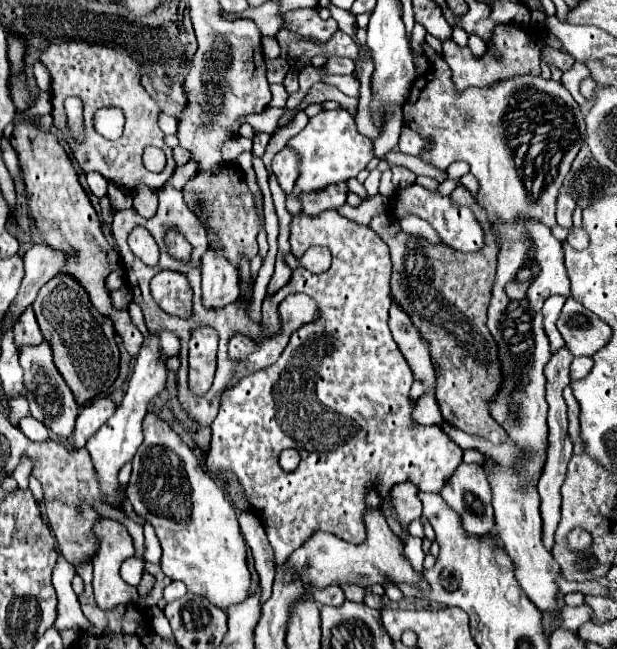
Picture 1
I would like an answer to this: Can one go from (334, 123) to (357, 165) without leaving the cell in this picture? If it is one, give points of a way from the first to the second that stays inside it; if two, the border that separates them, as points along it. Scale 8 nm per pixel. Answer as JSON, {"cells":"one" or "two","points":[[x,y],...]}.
{"cells":"one","points":[[334,126]]}

